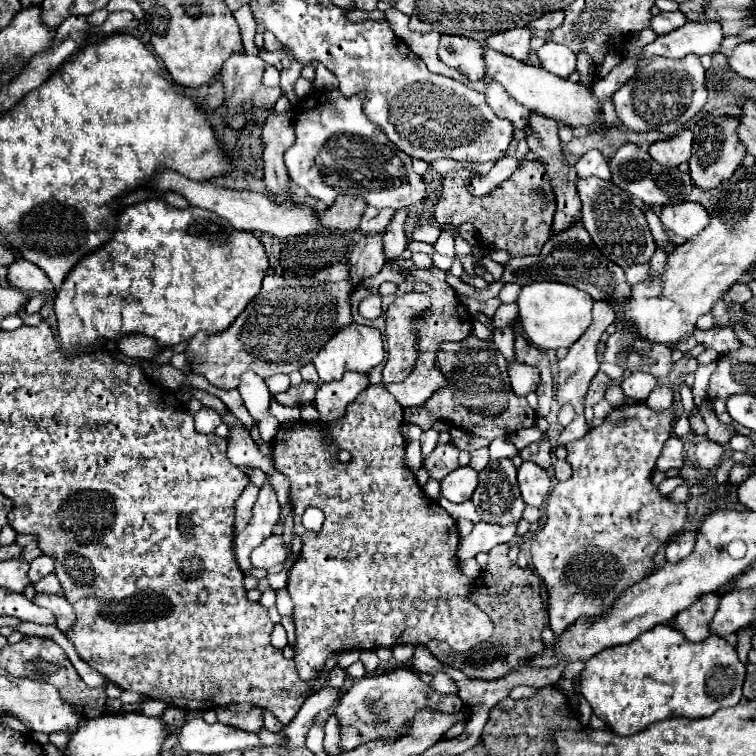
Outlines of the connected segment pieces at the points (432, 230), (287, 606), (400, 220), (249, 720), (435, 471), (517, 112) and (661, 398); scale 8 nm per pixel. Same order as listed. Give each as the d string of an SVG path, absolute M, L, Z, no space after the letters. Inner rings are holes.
M422 225L422 227L416 227L412 231L412 239L414 241L426 241L426 243L436 243L441 233L441 229L434 227L434 225Z
M286 587L276 591L276 609L280 615L292 615L292 599L290 599Z
M398 209L396 217L392 217L386 233L384 233L384 255L388 261L398 259L400 253L406 249L408 237L404 233L404 221L408 217L408 209Z
M254 707L250 713L238 713L238 715L232 715L230 725L236 725L238 729L248 729L248 731L254 731L258 733L262 727L264 727L264 721L262 721L262 709L260 707Z
M452 443L436 445L436 449L430 453L430 457L424 459L424 469L428 471L430 479L442 481L450 471L454 471L458 465L458 449L452 447Z
M496 81L486 85L484 95L486 95L486 101L488 101L490 109L498 117L512 121L516 131L524 131L524 127L528 123L528 117L530 117L530 111L524 109L524 105L520 105L518 101L512 101L512 97L506 93L506 89L502 89Z
M656 387L644 401L652 411L666 411L672 407L672 391L668 387Z

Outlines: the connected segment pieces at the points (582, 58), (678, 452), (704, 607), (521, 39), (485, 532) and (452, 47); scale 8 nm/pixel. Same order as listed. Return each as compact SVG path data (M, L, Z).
M580 53L578 55L578 65L576 65L576 71L580 75L580 85L592 85L592 71L594 71L594 65L592 65L592 59L586 55L586 53Z
M670 437L656 461L656 471L668 471L684 465L684 443L678 437Z
M708 593L708 597L700 597L700 601L696 601L696 605L690 605L688 609L680 611L670 625L674 629L678 629L680 633L684 633L686 639L690 641L704 641L710 631L708 631L708 623L716 613L720 597L716 593Z
M528 27L512 29L512 31L504 31L504 33L496 33L488 37L486 45L518 61L526 61L530 53L530 37L532 37L532 31Z
M478 523L474 525L472 533L460 541L458 559L466 561L466 559L472 559L476 553L488 553L494 545L512 541L514 535L516 535L516 525Z
M454 35L440 37L440 45L438 45L440 61L464 73L470 81L478 81L484 77L486 65L482 53L484 53L484 45L468 37L454 37Z

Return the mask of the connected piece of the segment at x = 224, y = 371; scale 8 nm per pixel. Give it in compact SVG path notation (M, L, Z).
M268 273L262 281L260 293L236 317L236 321L222 333L196 333L186 349L194 359L194 373L204 375L218 389L236 389L244 371L254 371L260 377L276 373L294 373L302 365L312 363L316 353L346 325L352 325L350 295L352 281L340 283L316 281L314 277L284 279Z

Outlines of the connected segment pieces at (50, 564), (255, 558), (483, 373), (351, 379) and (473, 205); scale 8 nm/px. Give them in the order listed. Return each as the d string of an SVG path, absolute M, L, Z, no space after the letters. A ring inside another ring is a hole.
M40 555L40 557L36 557L36 559L30 563L30 573L28 573L28 577L30 577L30 581L34 583L34 581L42 579L44 575L48 575L48 573L52 573L52 571L54 571L54 559L50 559L50 557L46 557L46 555Z
M270 535L252 551L252 565L260 569L270 569L276 563L282 563L284 559L286 559L286 551L282 537L278 535Z
M474 335L460 343L444 343L438 349L438 363L442 373L448 375L450 383L446 389L440 389L436 397L430 397L418 409L406 409L404 421L422 427L422 431L430 429L436 421L448 421L466 433L486 435L490 441L498 435L514 433L518 429L530 428L536 425L536 412L526 405L525 397L512 393L506 359L494 349L492 341L482 341ZM480 365L480 369L478 369Z
M344 373L340 381L318 385L314 405L320 413L320 421L328 425L340 421L346 413L348 403L356 399L356 395L368 385L368 377L362 373Z
M522 161L518 171L506 179L498 189L488 195L476 197L466 189L466 179L474 177L476 171L458 169L442 179L442 193L434 209L436 221L442 223L470 223L478 231L478 241L486 249L506 251L510 257L536 255L552 235L552 213L556 211L556 195L552 193L552 181L540 161Z

